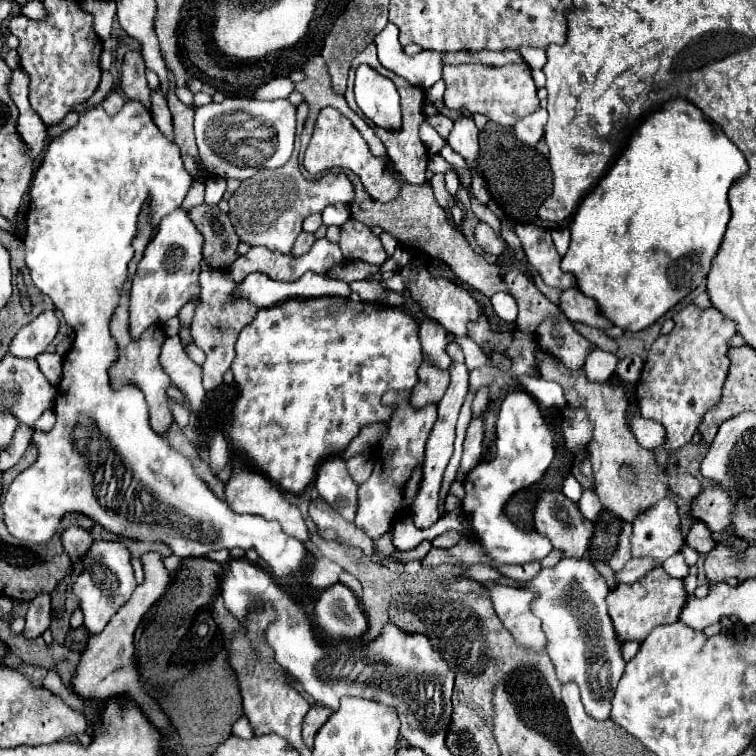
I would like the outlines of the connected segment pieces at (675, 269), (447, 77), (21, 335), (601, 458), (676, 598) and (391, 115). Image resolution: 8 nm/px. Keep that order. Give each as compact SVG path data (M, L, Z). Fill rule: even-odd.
M672 98L632 130L624 152L578 206L572 222L572 242L562 268L572 272L578 288L600 304L602 314L628 332L638 332L662 318L708 276L730 222L728 190L744 178L748 164L724 130L708 120L686 98Z
M446 64L442 68L442 80L446 84L444 104L450 110L468 110L470 114L484 114L488 120L500 126L514 126L520 118L536 112L540 100L536 96L536 86L530 76L528 64L508 64L502 68L482 66L482 64Z
M54 310L42 312L36 320L26 324L10 344L10 354L18 358L36 358L54 340L60 328L60 320Z
M544 352L544 356L540 356L540 376L544 380L558 382L564 390L568 404L572 408L582 408L594 426L586 452L592 462L592 476L596 480L596 494L600 496L602 508L610 510L612 514L616 514L618 518L622 518L626 522L632 522L636 518L638 510L650 508L652 504L662 500L668 490L674 490L678 496L682 496L682 500L692 500L692 496L696 496L700 492L700 482L694 476L690 476L690 474L674 476L674 478L666 476L666 472L658 470L652 452L642 448L640 444L636 444L634 436L630 434L630 430L626 426L628 398L626 398L626 390L622 386L610 384L610 382L590 384L584 376L584 370L568 372L568 368L564 368L564 364L560 360L556 360L554 356L548 356L546 352ZM622 464L632 464L638 470L636 484L630 486L620 480L618 472L620 472Z
M656 568L634 584L616 586L608 594L606 606L608 606L608 614L612 618L616 638L624 644L624 642L632 642L632 640L644 642L644 638L650 634L652 628L676 622L680 608L684 606L684 600L686 600L686 592L684 592L682 580L668 576L664 572L664 568Z
M358 66L354 95L358 108L380 128L400 128L400 100L396 86L370 66Z

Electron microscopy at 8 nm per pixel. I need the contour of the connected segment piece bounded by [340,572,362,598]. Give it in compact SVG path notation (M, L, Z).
M342 572L340 574L340 584L344 584L344 586L348 586L358 598L362 596L362 586L360 586L360 582L352 576L352 574L348 574L348 572Z

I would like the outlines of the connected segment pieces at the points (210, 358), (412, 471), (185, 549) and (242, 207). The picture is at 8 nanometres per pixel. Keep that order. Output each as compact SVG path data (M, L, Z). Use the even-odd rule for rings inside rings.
M202 260L202 274L200 274L200 298L201 304L194 312L192 320L192 342L206 352L206 362L204 362L204 380L206 380L206 390L214 390L222 384L222 376L226 370L230 370L232 360L236 356L234 344L240 334L240 330L252 322L256 316L258 308L252 308L252 304L244 304L244 300L236 300L232 296L232 290L236 288L236 282L228 272L220 272L212 266L208 266Z
M386 392L384 394L384 404L390 404L394 406L394 416L390 420L390 428L388 428L388 434L382 438L382 456L378 454L378 460L382 460L382 466L378 462L378 466L374 468L374 474L360 486L360 508L356 512L356 520L354 524L364 530L370 538L380 538L392 524L394 516L400 514L402 510L408 510L412 500L414 500L414 480L420 480L420 464L424 462L424 446L428 442L428 436L430 436L430 430L434 426L434 422L438 420L438 414L436 414L436 406L428 406L428 408L422 408L422 410L414 410L410 400L406 398L406 394L396 394L396 392Z
M128 98L114 116L104 114L102 106L94 106L80 116L74 128L64 130L46 144L42 162L30 182L32 206L26 214L24 238L26 264L36 288L54 302L66 324L74 330L74 342L64 358L64 376L58 384L54 406L56 424L50 432L36 432L32 436L32 442L38 446L38 460L20 472L6 492L2 502L4 524L16 540L46 544L56 534L66 512L82 512L114 534L132 540L164 542L180 558L206 558L208 552L222 548L254 548L272 578L284 580L302 572L304 560L308 560L310 554L306 544L282 532L278 522L262 516L236 514L198 478L198 474L194 474L192 462L150 428L148 406L140 388L126 384L116 390L108 374L110 364L116 360L116 342L108 324L118 306L118 290L126 278L126 266L134 256L132 238L136 236L142 204L146 198L152 198L152 220L154 226L158 226L162 216L182 206L190 186L192 176L182 164L180 148L158 130L150 110L138 100Z
M298 152L292 154L290 162L276 170L264 170L256 176L240 182L238 190L230 196L230 220L242 242L250 246L266 246L288 254L296 236L302 232L302 222L314 212L322 212L330 204L350 204L354 188L344 174L326 172L320 178L306 180L300 172Z

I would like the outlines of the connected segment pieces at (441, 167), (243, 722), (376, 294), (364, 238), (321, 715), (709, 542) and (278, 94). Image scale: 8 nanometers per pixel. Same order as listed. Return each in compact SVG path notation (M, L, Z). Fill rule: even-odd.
M434 154L434 156L430 156L430 160L428 160L428 170L432 172L432 174L436 174L436 172L448 172L448 170L452 170L452 166L440 156L440 154Z
M242 716L242 718L234 724L232 734L234 734L234 736L240 736L240 738L252 738L252 736L254 736L254 730L252 730L252 726L248 724L248 720Z
M366 280L354 281L352 282L352 290L356 292L356 294L360 294L360 297L365 302L376 302L386 290L380 282L366 282Z
M354 220L340 226L340 250L348 260L364 260L374 266L382 266L388 260L380 238L368 226Z
M312 706L310 708L310 712L304 718L304 726L302 726L302 740L308 748L312 748L316 732L326 724L326 720L330 716L332 716L330 708L324 708L324 706Z
M692 520L690 532L688 532L688 536L686 536L686 542L688 542L690 548L694 548L694 550L700 552L700 554L708 554L710 548L714 548L712 534L710 534L710 530L706 528L706 524L700 522L700 520Z
M274 78L266 82L264 86L256 88L252 94L248 94L248 100L276 100L276 98L288 98L288 94L294 90L294 84L288 78Z

